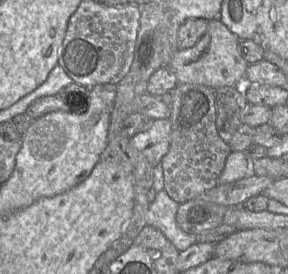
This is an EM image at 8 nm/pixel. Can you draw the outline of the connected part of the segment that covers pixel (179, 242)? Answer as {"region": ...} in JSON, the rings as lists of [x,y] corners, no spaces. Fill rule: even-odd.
{"region":[[[163,189],[157,193],[147,213],[147,225],[160,230],[179,252],[196,243],[198,235],[186,233],[179,227],[176,214],[180,205]]]}

